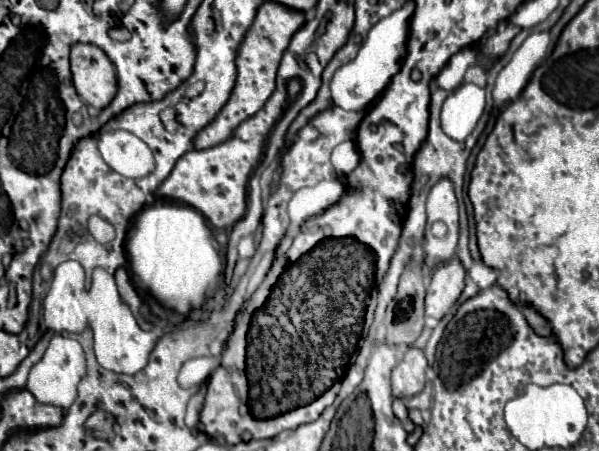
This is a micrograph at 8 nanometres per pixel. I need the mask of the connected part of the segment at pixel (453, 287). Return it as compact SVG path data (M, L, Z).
M454 257L452 261L448 261L448 265L444 265L444 269L436 269L436 273L430 279L424 301L426 317L434 317L440 321L454 307L462 289L464 289L464 267L460 259Z

